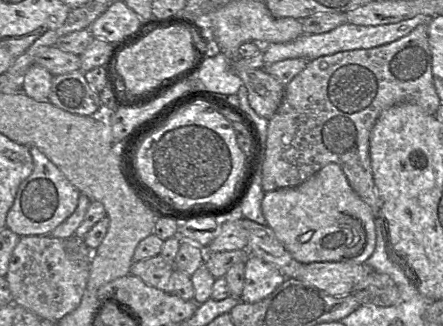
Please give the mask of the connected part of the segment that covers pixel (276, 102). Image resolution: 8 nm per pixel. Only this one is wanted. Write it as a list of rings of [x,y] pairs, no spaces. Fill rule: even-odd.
[[[264,68],[240,69],[237,75],[247,89],[251,108],[259,116],[270,119],[282,101],[285,86]]]

